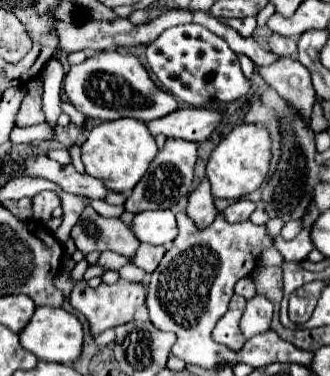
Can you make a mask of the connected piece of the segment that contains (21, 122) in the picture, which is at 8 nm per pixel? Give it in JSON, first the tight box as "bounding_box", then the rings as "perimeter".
{"bounding_box":[17,77,45,127],"perimeter":[[[37,77],[37,79],[41,79],[41,87],[27,87],[27,95],[17,113],[17,127],[29,127],[29,125],[37,125],[45,121],[45,115],[41,111],[43,77]]]}

